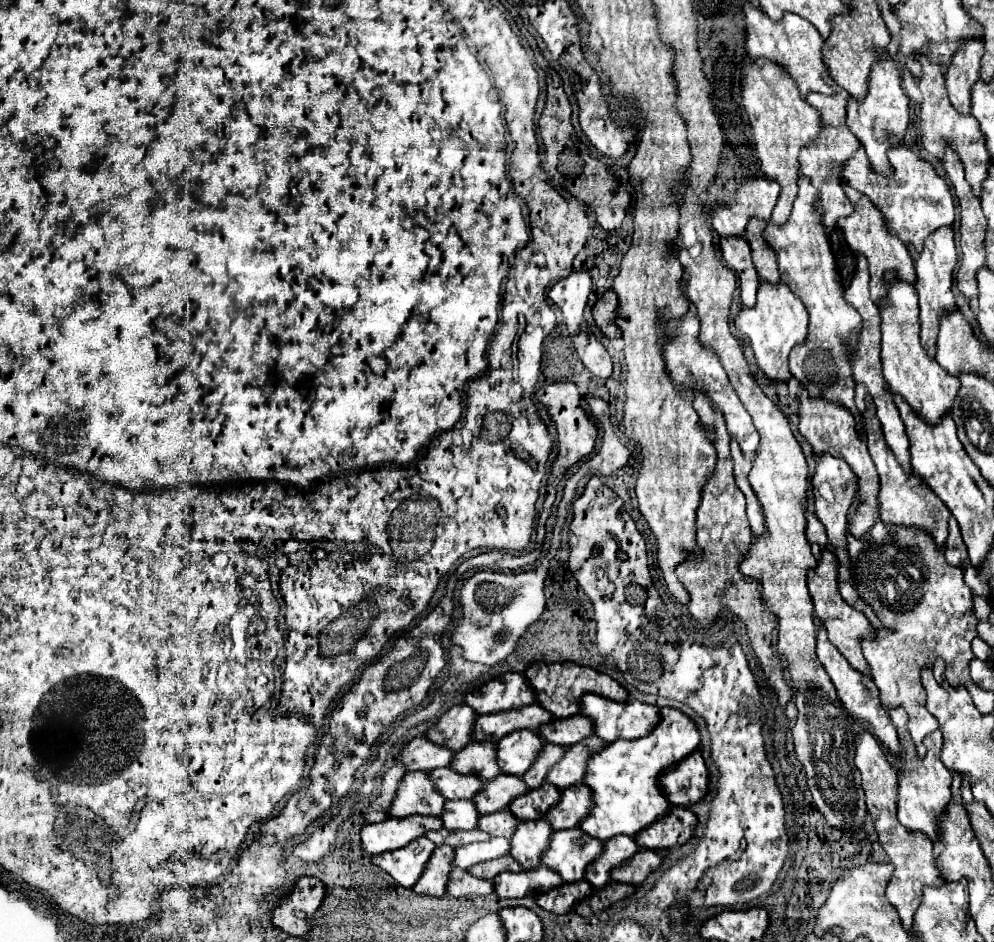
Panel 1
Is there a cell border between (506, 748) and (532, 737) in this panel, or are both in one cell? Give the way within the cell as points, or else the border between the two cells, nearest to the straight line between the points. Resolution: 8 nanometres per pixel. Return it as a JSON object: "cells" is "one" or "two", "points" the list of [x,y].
{"cells":"one","points":[[509,751]]}

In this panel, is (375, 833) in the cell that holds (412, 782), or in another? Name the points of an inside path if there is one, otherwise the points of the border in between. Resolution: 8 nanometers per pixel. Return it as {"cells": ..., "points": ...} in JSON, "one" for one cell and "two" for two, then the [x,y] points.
{"cells":"two","points":[[389,817],[405,818],[406,816],[413,815],[440,817]]}

